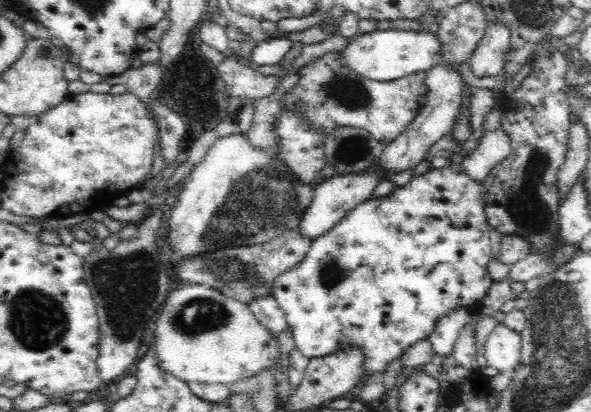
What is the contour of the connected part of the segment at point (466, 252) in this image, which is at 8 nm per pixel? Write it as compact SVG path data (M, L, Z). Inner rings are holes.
M452 158L452 161L441 169L431 167L422 175L413 175L409 182L403 186L394 185L388 195L357 204L357 207L354 207L343 219L339 219L339 223L314 239L305 257L296 266L275 278L271 293L279 307L285 312L286 322L291 328L296 348L309 360L334 354L349 347L364 349L367 359L365 361L365 375L359 381L359 387L355 387L351 391L351 394L358 395L368 379L368 374L383 372L394 359L402 355L407 347L411 347L420 339L428 339L431 329L435 327L435 323L441 315L445 315L451 309L457 309L459 305L467 309L474 309L474 311L481 311L481 299L485 297L487 290L495 282L487 271L487 263L492 258L491 244L489 243L491 227L488 225L485 213L486 191L487 188L482 182L473 181L467 176L461 167L460 159Z

